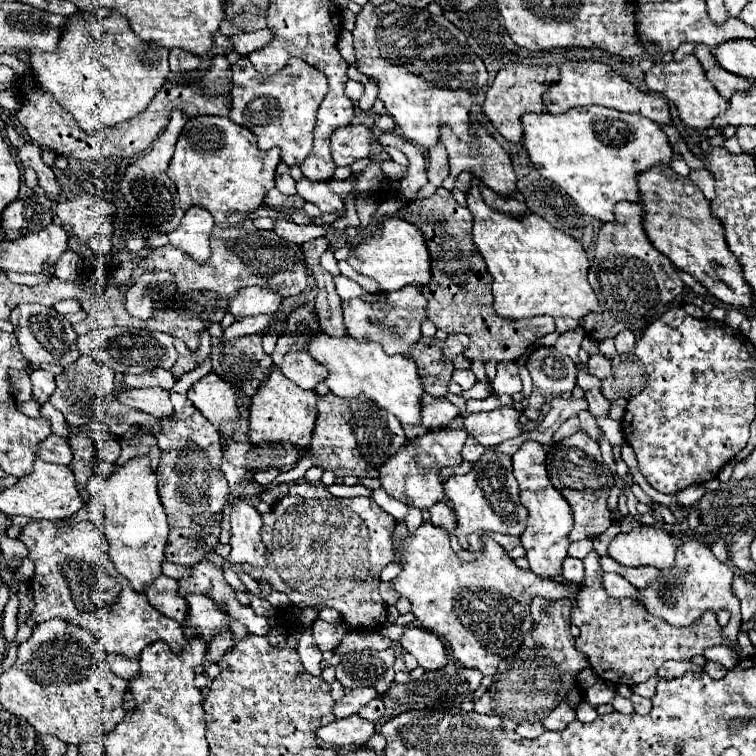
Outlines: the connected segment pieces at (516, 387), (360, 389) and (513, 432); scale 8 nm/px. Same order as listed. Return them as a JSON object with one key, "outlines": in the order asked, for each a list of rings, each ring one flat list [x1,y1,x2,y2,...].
{"outlines":[[[515,362,497,364,497,376,491,382,491,386,493,386,495,394,513,396,515,392,521,392,521,378,519,378,519,372,517,372,517,364]],[[319,328,311,340,307,342,307,352,323,364,329,370,329,376,325,378,325,384,331,392,343,398,357,398,365,396,369,400,375,400,381,408,395,414,401,424,419,424,421,422,421,396,423,396,423,384,417,374,415,362,407,356,389,356,385,354,381,344,367,342,367,340,355,340,351,336,343,338,331,338,325,334,323,328]],[[499,406,491,412,465,412,463,430,483,446,497,446,521,434,519,416,509,406]]]}

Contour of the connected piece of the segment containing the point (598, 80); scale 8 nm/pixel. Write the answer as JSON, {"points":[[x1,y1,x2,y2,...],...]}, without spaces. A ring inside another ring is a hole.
{"points":[[565,62,559,68,561,80,553,84,545,94,543,102,549,108,551,114,563,114,569,112,571,108,581,108,581,106,607,106,619,112,633,112,641,114,657,124,671,124,671,114,669,114,669,104,663,96,653,96,647,92,641,92,633,84,629,84,623,76,613,72,607,64,601,62]]}

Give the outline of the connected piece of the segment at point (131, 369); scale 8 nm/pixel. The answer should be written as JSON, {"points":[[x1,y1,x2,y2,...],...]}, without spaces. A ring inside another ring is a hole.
{"points":[[97,328,87,334,77,336,75,346,81,354,95,358,97,362,109,366,119,374,143,374,153,368,171,368,177,360,177,350,173,346,173,336,165,332,149,332,137,328]]}

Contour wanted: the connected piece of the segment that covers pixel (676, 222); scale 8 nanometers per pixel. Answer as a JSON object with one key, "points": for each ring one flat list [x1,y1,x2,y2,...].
{"points":[[653,166,649,172,639,174,639,194,645,212,643,226,653,246,665,254,679,270,691,274,701,282,717,300,737,306,751,308,755,298,753,290,743,276,743,268,735,254,725,242,721,222,711,214,711,202,703,192,689,180,673,172,673,168]]}

